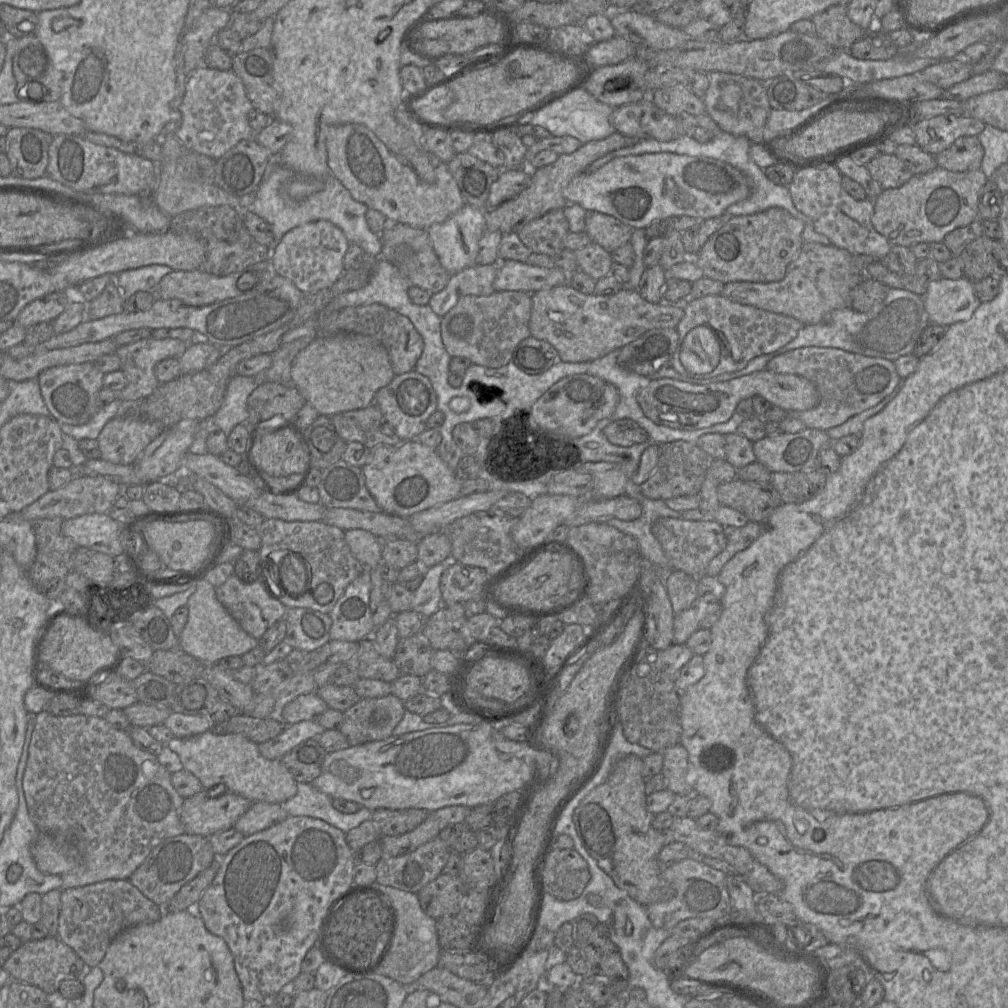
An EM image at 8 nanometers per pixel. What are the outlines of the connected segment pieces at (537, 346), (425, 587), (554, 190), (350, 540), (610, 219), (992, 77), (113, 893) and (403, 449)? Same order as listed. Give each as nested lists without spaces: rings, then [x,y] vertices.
[[[529,336],[515,348],[511,361],[527,374],[541,374],[559,361],[559,353],[548,342]]]
[[[438,563],[424,569],[424,578],[420,586],[412,591],[411,609],[425,618],[432,616],[442,606],[440,578],[447,563]]]
[[[616,131],[601,140],[591,140],[576,151],[569,154],[560,154],[557,160],[549,165],[534,169],[531,172],[529,185],[517,196],[509,199],[495,208],[485,210],[486,230],[500,231],[502,234],[517,232],[531,220],[538,218],[550,210],[563,209],[567,204],[564,198],[564,189],[578,174],[585,172],[590,164],[605,154],[629,147],[638,142],[637,138],[630,138]]]
[[[350,529],[344,532],[351,553],[367,569],[377,568],[382,563],[381,539],[363,529]]]
[[[587,211],[584,231],[591,242],[597,243],[610,253],[630,241],[633,228],[613,216]]]
[[[989,70],[979,75],[972,75],[969,79],[944,90],[943,97],[964,101],[1000,88],[1003,88],[1003,75],[997,71]]]
[[[128,879],[105,880],[68,888],[61,891],[57,937],[71,947],[88,968],[94,968],[102,961],[118,934],[136,925],[156,922],[164,912],[164,907],[149,900]]]
[[[417,440],[398,445],[380,444],[371,449],[369,461],[361,468],[365,485],[382,512],[409,518],[413,514],[456,499],[462,482],[441,459],[436,449]]]

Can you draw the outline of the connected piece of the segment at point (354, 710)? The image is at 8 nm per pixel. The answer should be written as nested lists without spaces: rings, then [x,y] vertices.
[[[393,694],[360,698],[343,712],[341,733],[350,746],[390,737],[405,713],[405,704]]]

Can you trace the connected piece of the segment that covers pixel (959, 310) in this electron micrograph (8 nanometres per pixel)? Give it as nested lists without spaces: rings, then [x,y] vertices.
[[[964,276],[931,281],[922,296],[931,324],[942,326],[969,320],[980,304],[974,283]]]

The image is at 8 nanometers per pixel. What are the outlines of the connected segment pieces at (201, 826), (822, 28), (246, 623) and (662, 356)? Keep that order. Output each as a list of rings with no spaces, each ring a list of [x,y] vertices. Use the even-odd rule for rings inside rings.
[[[206,790],[184,799],[180,819],[185,833],[210,837],[228,830],[253,802],[233,792],[210,797]]]
[[[836,5],[812,17],[816,35],[836,50],[850,50],[869,31],[854,24],[848,17],[847,5]]]
[[[232,574],[223,584],[215,587],[215,591],[217,599],[228,613],[245,632],[256,639],[260,639],[266,630],[278,620],[285,618],[287,607],[271,596],[260,580],[245,583],[235,574]]]
[[[676,328],[652,329],[619,350],[618,365],[625,371],[641,376],[650,376],[662,368],[671,367],[671,360],[678,347]]]

